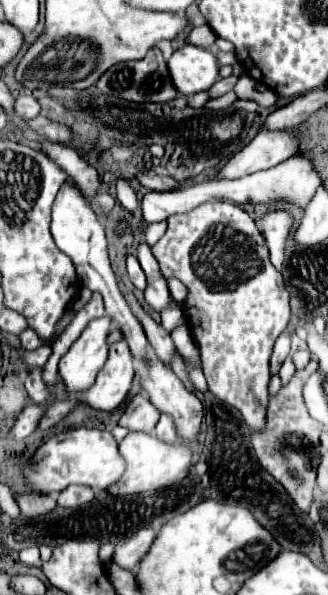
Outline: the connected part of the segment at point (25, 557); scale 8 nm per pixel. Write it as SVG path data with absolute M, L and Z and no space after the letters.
M31 546L19 552L19 562L25 566L41 566L41 558L39 558L39 548Z

